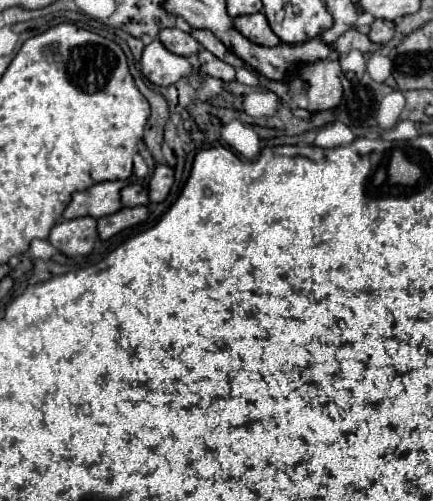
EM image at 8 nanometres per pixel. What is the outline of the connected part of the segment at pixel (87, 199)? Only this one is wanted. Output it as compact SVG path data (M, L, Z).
M123 180L115 182L99 182L93 184L85 192L75 192L69 206L63 212L63 218L79 218L79 216L109 216L121 208L121 190L127 186Z

